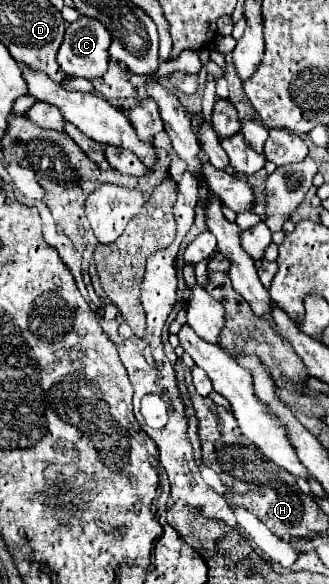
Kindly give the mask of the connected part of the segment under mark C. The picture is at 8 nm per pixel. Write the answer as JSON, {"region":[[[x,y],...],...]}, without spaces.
{"region":[[[80,16],[66,28],[64,42],[58,50],[58,64],[68,76],[94,80],[108,70],[108,46],[110,46],[110,32],[104,28],[104,24],[90,16]]]}

